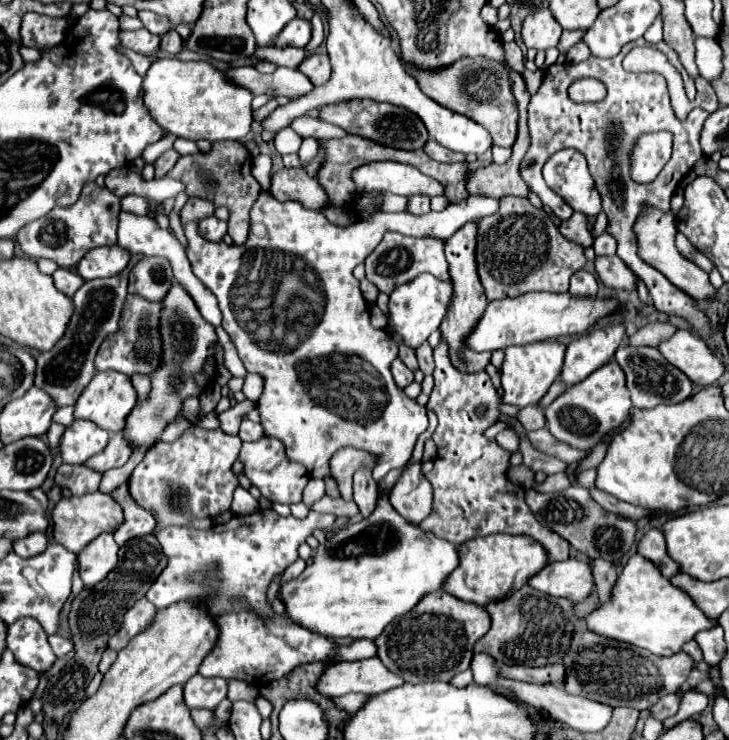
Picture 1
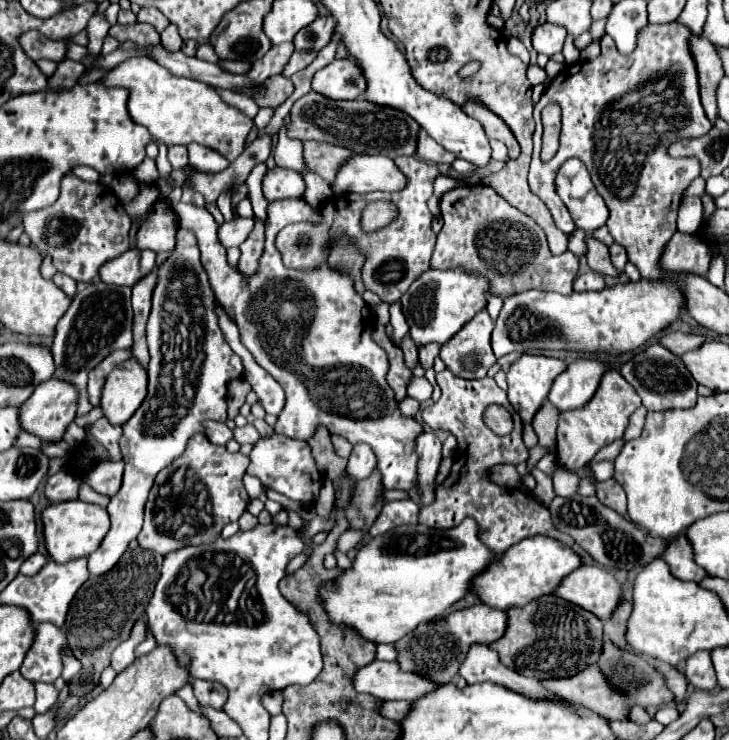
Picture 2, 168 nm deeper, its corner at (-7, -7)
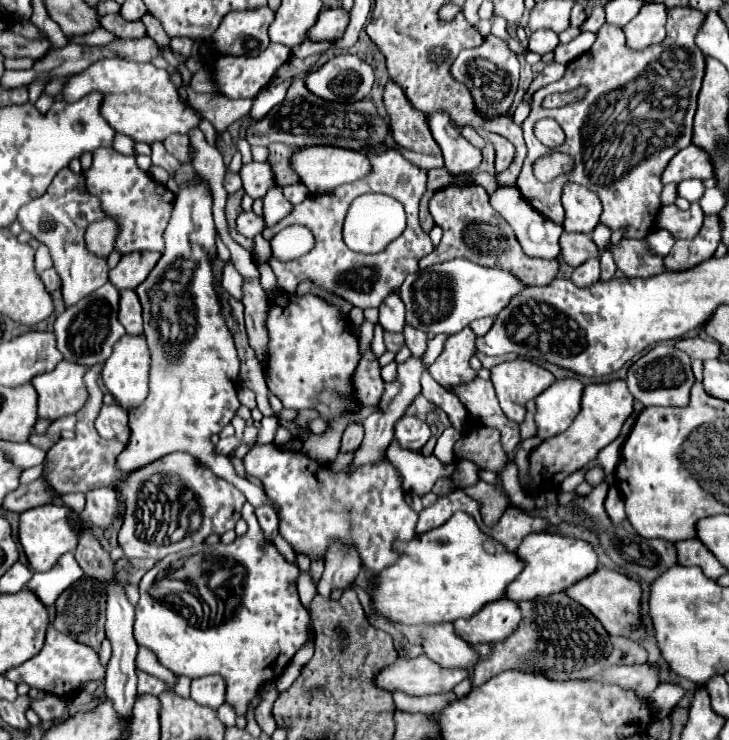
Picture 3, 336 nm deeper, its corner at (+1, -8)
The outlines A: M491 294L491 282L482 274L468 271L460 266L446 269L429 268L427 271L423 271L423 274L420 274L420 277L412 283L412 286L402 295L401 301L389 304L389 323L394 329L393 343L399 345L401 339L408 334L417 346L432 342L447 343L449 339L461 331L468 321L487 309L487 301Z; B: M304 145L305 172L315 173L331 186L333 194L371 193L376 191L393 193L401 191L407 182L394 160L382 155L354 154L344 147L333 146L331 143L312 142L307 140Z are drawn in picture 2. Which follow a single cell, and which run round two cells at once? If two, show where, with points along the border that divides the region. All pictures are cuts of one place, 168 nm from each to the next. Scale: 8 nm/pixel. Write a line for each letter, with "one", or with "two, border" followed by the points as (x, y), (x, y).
A: two, border (401, 301), (400, 306), (408, 325), (409, 333)
B: two, border (355, 154), (352, 154), (337, 168), (331, 186)

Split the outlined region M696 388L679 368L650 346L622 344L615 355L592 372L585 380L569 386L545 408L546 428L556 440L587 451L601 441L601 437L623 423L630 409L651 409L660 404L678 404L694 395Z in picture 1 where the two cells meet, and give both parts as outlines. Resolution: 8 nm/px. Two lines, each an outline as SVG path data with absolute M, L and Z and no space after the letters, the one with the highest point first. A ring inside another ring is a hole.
M623 343L615 351L613 358L625 374L633 408L651 409L660 404L678 404L683 400L688 400L695 393L696 388L689 377L685 376L676 366L669 364L669 361L661 356L656 346L636 347Z
M612 358L607 364L592 372L585 380L569 386L545 408L546 428L556 440L587 451L601 441L601 437L623 423L632 407L626 377L621 366Z

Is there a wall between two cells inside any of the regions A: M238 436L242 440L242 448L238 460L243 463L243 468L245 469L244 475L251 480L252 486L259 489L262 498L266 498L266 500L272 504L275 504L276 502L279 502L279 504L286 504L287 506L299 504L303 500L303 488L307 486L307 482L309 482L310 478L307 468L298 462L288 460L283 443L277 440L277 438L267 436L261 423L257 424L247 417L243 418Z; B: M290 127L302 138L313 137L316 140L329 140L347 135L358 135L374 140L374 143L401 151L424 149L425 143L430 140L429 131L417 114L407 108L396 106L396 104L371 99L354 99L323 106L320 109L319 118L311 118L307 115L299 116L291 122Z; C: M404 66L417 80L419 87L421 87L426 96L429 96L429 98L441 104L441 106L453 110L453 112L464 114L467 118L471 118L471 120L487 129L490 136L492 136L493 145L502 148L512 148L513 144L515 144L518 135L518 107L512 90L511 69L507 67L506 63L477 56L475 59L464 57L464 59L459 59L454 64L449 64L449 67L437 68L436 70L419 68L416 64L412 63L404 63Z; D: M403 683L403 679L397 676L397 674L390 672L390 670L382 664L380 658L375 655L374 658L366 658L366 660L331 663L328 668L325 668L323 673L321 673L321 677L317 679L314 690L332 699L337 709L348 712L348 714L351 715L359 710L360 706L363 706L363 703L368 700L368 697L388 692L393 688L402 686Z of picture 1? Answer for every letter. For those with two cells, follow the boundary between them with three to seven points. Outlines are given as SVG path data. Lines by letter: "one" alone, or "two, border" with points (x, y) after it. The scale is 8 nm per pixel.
A: two, border (266, 435), (259, 439), (242, 442)
B: two, border (318, 118), (340, 126), (348, 134)
C: one
D: two, border (368, 696), (360, 692), (352, 692), (335, 696), (332, 699)

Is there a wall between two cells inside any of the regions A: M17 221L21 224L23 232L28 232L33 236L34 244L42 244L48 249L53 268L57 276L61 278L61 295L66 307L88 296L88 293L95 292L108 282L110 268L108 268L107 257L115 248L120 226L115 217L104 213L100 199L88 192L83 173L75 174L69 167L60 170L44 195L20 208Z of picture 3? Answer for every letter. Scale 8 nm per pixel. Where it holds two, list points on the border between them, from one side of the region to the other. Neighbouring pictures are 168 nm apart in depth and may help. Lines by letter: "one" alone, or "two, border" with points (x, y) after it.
A: two, border (108, 216), (93, 222), (84, 232), (86, 246), (99, 255), (106, 257)

